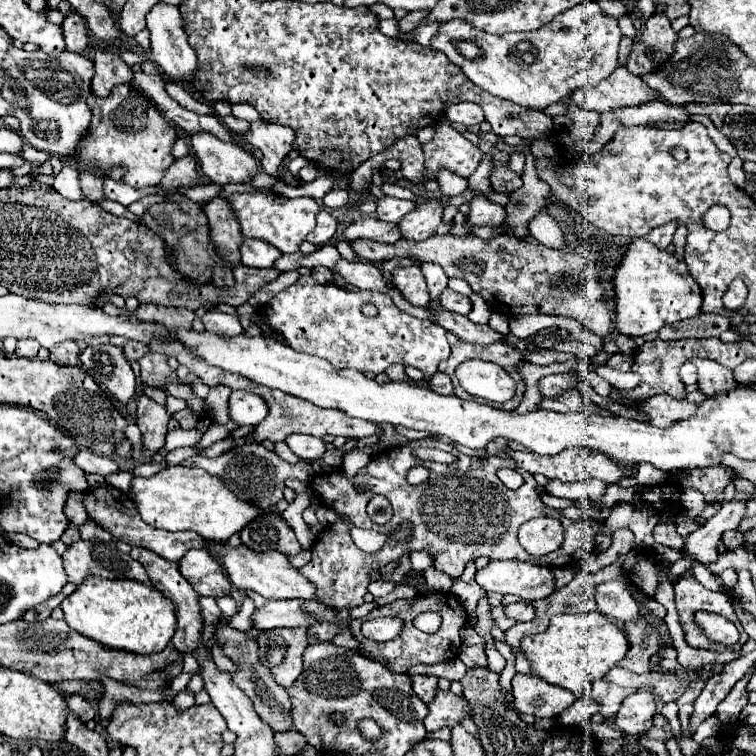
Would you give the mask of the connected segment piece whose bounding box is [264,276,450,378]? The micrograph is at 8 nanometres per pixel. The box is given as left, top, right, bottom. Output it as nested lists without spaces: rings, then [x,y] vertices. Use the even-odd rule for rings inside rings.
[[[300,276],[296,284],[276,294],[264,308],[264,316],[274,330],[284,334],[290,348],[326,358],[336,368],[382,374],[392,364],[402,364],[414,366],[430,378],[438,372],[438,364],[450,356],[450,344],[442,326],[398,310],[386,294],[372,290],[348,292],[336,284],[318,284],[312,276]],[[366,302],[378,306],[376,318],[366,318],[360,312]]]

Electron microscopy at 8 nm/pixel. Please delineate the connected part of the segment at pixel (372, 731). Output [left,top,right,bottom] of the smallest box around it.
[358,718,382,741]

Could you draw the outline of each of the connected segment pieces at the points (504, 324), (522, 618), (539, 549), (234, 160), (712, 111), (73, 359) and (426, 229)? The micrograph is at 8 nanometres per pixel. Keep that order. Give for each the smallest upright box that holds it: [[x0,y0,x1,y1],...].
[[488,314,510,336],[504,602,534,622],[518,518,564,556],[190,132,258,186],[704,104,730,128],[50,342,78,366],[400,200,444,240]]

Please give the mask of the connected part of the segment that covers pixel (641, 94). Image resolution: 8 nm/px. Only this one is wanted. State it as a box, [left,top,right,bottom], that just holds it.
[572,66,664,112]

